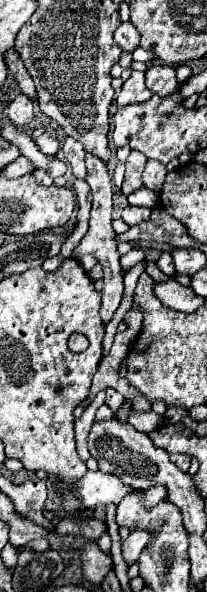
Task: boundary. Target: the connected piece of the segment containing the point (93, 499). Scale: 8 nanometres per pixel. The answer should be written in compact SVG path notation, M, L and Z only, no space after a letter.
M87 471L85 477L75 481L69 489L87 509L119 505L125 495L135 491L133 487L121 483L121 479L117 479L117 475L109 475L109 473L101 473L101 471Z

